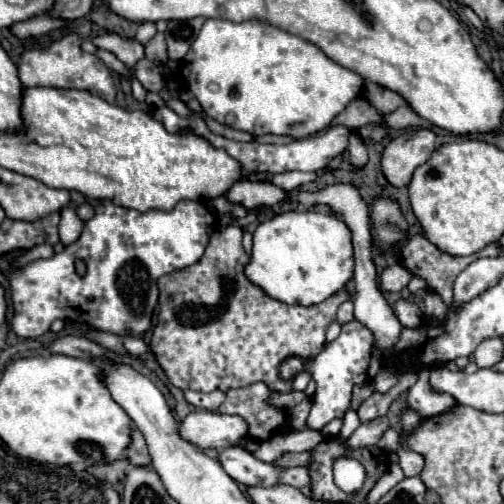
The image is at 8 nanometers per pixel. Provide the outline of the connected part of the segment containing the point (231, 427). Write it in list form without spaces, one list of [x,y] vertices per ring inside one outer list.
[[[195,410],[179,424],[181,436],[203,450],[211,446],[219,446],[219,450],[235,446],[247,436],[247,428],[249,426],[241,416],[207,410]]]

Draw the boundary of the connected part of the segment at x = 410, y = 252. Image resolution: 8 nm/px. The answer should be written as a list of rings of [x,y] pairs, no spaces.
[[[415,234],[415,236],[409,238],[407,244],[401,248],[401,264],[403,264],[411,274],[423,278],[423,280],[427,282],[429,290],[437,292],[445,304],[451,304],[451,292],[453,292],[453,282],[455,282],[455,278],[457,278],[471,262],[475,262],[475,260],[479,260],[479,258],[485,258],[485,256],[499,256],[499,254],[501,254],[499,244],[489,244],[489,246],[485,246],[483,250],[479,250],[477,254],[461,256],[461,258],[459,258],[459,256],[451,256],[451,254],[441,252],[441,250],[439,250],[437,246],[433,246],[423,234]]]

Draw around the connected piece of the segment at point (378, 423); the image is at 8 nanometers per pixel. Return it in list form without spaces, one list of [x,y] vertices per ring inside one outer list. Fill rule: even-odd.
[[[387,416],[375,418],[373,422],[361,424],[361,426],[351,434],[351,438],[349,438],[347,442],[349,442],[349,446],[351,446],[351,448],[377,444],[377,442],[381,440],[381,436],[387,432],[387,428],[389,428],[389,420],[387,420]]]

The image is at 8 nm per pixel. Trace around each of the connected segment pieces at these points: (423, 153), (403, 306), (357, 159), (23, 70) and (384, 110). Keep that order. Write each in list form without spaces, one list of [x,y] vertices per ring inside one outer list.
[[[429,128],[403,132],[395,140],[391,140],[381,156],[385,178],[397,188],[407,186],[413,176],[413,170],[425,164],[433,154],[435,142],[437,136]]]
[[[399,300],[395,306],[393,306],[393,312],[395,316],[399,318],[399,322],[405,326],[405,328],[417,328],[423,324],[423,312],[417,308],[417,304],[413,302],[407,302],[407,300]]]
[[[355,132],[349,138],[349,160],[355,166],[365,166],[367,164],[367,146],[363,142],[363,138],[355,138]]]
[[[67,34],[61,40],[53,42],[47,48],[41,50],[27,50],[23,52],[19,60],[19,78],[25,88],[37,88],[37,86],[51,86],[51,88],[75,88],[75,90],[87,90],[107,102],[115,102],[115,82],[111,76],[111,70],[93,54],[87,54],[81,50],[81,38],[77,34]]]
[[[365,82],[365,98],[375,106],[375,110],[379,114],[391,114],[395,112],[399,106],[405,104],[405,100],[397,94],[397,92],[391,92],[391,90],[385,90],[383,86],[377,86],[377,84],[371,84],[371,82]]]

